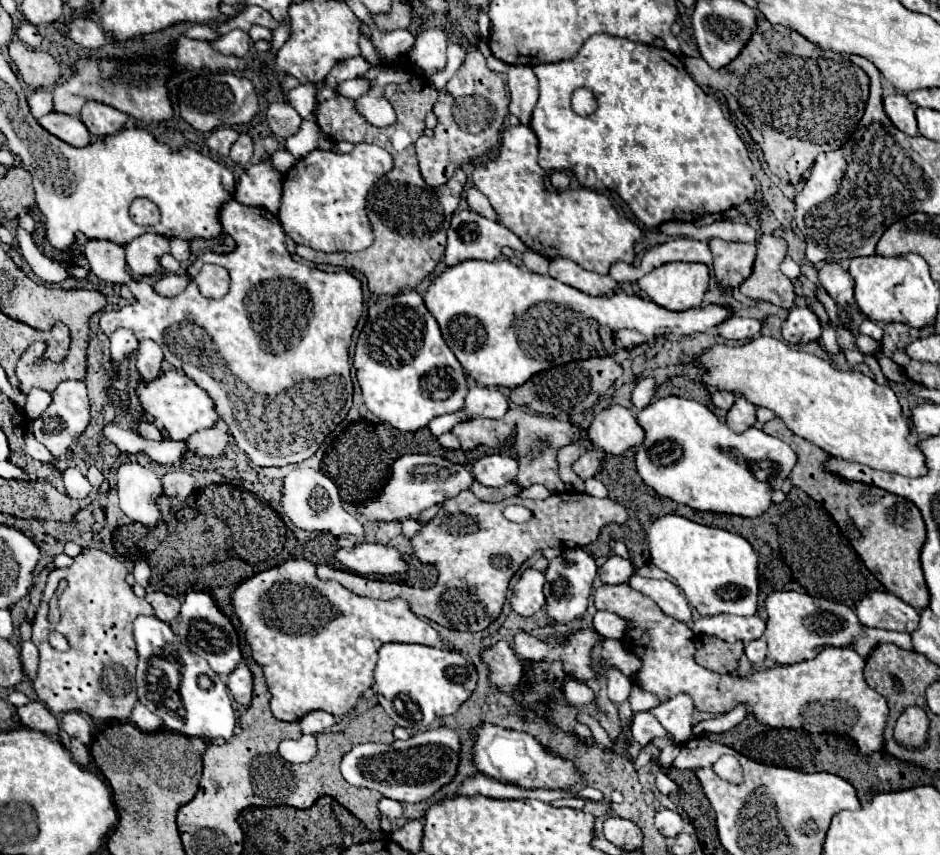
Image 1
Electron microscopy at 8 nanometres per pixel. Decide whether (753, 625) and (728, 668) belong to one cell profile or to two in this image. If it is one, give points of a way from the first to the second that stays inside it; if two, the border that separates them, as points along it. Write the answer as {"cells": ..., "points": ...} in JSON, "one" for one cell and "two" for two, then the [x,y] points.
{"cells":"two","points":[[695,636],[713,636],[714,638],[731,643],[740,641],[745,645]]}

